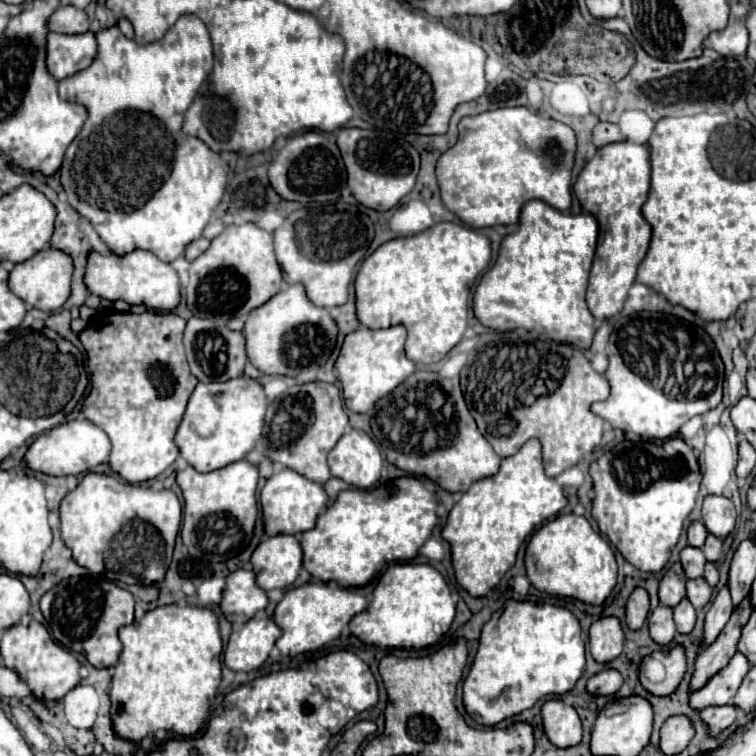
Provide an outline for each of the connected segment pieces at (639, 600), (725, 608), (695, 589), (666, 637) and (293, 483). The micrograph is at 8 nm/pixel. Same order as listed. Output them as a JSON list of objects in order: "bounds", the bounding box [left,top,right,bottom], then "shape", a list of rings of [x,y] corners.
[{"bounds":[625,588,649,630],"shape":[[[635,588],[633,594],[629,596],[627,614],[625,614],[629,630],[639,630],[647,620],[647,614],[649,614],[649,594],[643,588]]]},{"bounds":[703,586,733,650],"shape":[[[727,586],[719,590],[719,594],[715,596],[707,616],[705,616],[705,630],[703,630],[703,650],[707,646],[711,646],[711,642],[715,642],[715,638],[721,634],[723,626],[727,624],[729,616],[733,612],[733,604],[731,604],[731,596]]]},{"bounds":[687,578,711,610],"shape":[[[705,578],[687,580],[687,600],[695,606],[695,610],[701,610],[711,600],[711,588],[705,582]]]},{"bounds":[649,606,675,646],"shape":[[[659,606],[657,610],[651,612],[649,632],[657,644],[661,646],[671,644],[671,640],[675,638],[675,624],[673,624],[673,610],[669,606]]]},{"bounds":[261,468,329,536],"shape":[[[289,468],[273,474],[261,490],[265,534],[275,536],[275,534],[297,534],[311,530],[315,526],[319,512],[327,506],[327,502],[329,502],[329,494],[325,492],[323,484],[307,480],[305,476]]]}]

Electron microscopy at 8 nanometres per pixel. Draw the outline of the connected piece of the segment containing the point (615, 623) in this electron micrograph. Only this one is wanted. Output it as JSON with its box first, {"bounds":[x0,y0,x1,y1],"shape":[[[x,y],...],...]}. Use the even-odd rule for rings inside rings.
{"bounds":[589,618,621,664],"shape":[[[601,618],[591,624],[589,630],[589,650],[599,664],[609,664],[621,654],[621,622],[617,618]]]}

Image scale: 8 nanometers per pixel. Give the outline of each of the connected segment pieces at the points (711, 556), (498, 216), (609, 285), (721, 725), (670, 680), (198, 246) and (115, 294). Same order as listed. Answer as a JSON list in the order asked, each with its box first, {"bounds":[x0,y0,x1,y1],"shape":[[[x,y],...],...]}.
[{"bounds":[703,534,721,562],"shape":[[[713,534],[707,536],[707,542],[703,546],[703,554],[707,558],[707,562],[717,562],[721,558],[721,540]]]},{"bounds":[437,108,575,228],"shape":[[[499,108],[477,116],[467,116],[459,122],[457,144],[449,148],[437,162],[441,198],[443,204],[471,228],[519,224],[521,208],[529,200],[543,200],[557,210],[569,210],[573,158],[575,132],[553,118],[541,118],[529,108]]]},{"bounds":[573,142,651,320],"shape":[[[611,142],[597,150],[597,154],[579,172],[573,186],[583,210],[593,214],[599,222],[599,242],[589,276],[587,306],[591,314],[601,320],[621,312],[631,284],[635,282],[637,266],[647,254],[651,240],[651,226],[641,214],[651,184],[651,150],[647,144]]]},{"bounds":[699,706,737,738],"shape":[[[709,706],[709,708],[701,710],[699,716],[701,716],[703,724],[707,726],[707,732],[715,738],[715,734],[721,734],[735,722],[737,710],[733,706]]]},{"bounds":[639,646,687,696],"shape":[[[675,646],[675,648],[671,648],[669,652],[655,652],[653,656],[659,658],[659,660],[663,662],[663,666],[665,666],[665,670],[667,670],[665,680],[653,684],[653,682],[649,682],[649,680],[645,678],[643,670],[639,672],[639,680],[641,680],[643,688],[645,688],[649,694],[653,694],[653,696],[667,696],[667,694],[671,694],[671,692],[679,686],[679,682],[681,682],[685,670],[687,670],[685,650],[683,650],[681,646]]]},{"bounds":[185,236,209,262],"shape":[[[201,236],[201,238],[197,238],[195,242],[191,242],[191,244],[185,248],[185,258],[191,262],[191,260],[195,260],[199,254],[203,254],[207,248],[209,248],[209,240]]]},{"bounds":[85,250,181,312],"shape":[[[135,250],[125,256],[101,256],[93,252],[87,262],[87,272],[85,272],[85,284],[89,292],[105,298],[105,300],[125,300],[131,306],[145,304],[147,308],[153,308],[157,312],[173,312],[179,302],[181,302],[181,284],[179,284],[179,274],[177,270],[155,258],[151,252],[145,250]]]}]

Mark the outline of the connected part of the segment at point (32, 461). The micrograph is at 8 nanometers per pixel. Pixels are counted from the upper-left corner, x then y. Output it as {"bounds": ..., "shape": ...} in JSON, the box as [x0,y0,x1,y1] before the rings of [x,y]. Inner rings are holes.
{"bounds":[25,420,111,476],"shape":[[[73,420],[73,422],[55,426],[53,430],[41,434],[29,446],[25,454],[25,462],[31,470],[37,470],[49,476],[69,476],[69,474],[77,476],[81,472],[95,468],[101,462],[107,462],[109,452],[111,452],[111,442],[101,428],[97,428],[89,420]]]}

